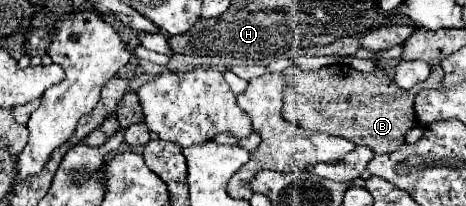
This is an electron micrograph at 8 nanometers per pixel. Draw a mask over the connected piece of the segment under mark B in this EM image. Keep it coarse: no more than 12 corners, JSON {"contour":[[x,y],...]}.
{"contour":[[290,65],[284,117],[376,155],[418,125],[382,69]]}

